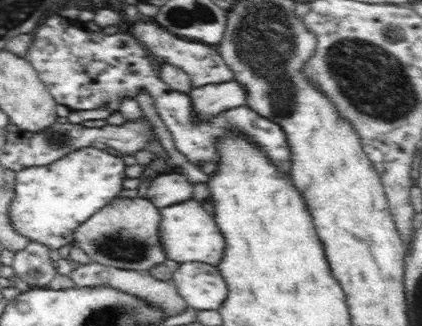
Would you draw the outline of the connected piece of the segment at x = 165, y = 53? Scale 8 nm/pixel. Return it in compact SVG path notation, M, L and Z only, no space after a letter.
M139 19L135 21L133 28L131 28L131 34L137 37L141 44L147 48L155 63L169 62L171 65L184 70L189 75L190 87L193 89L231 81L232 72L228 69L226 63L223 62L221 55L215 48L211 48L210 45L200 43L199 41L191 41L190 39L178 37L165 29L165 27L159 25L155 19Z

